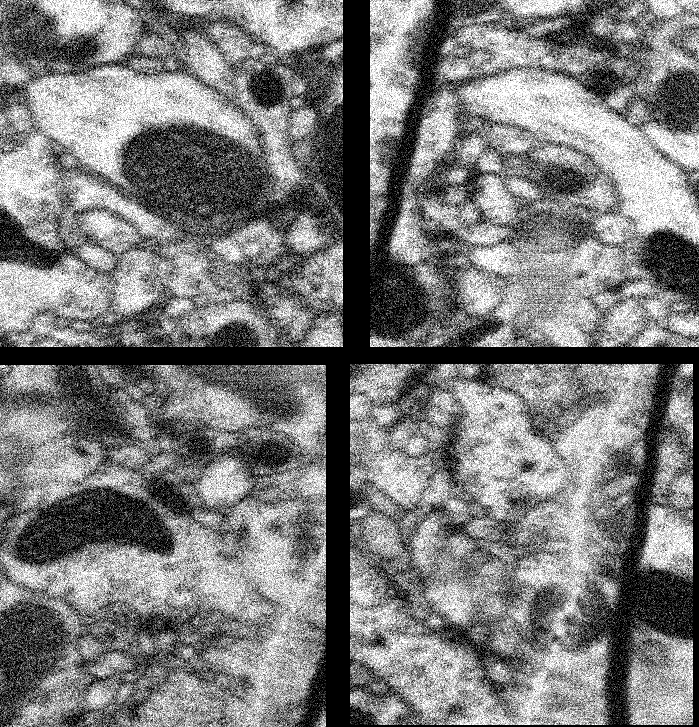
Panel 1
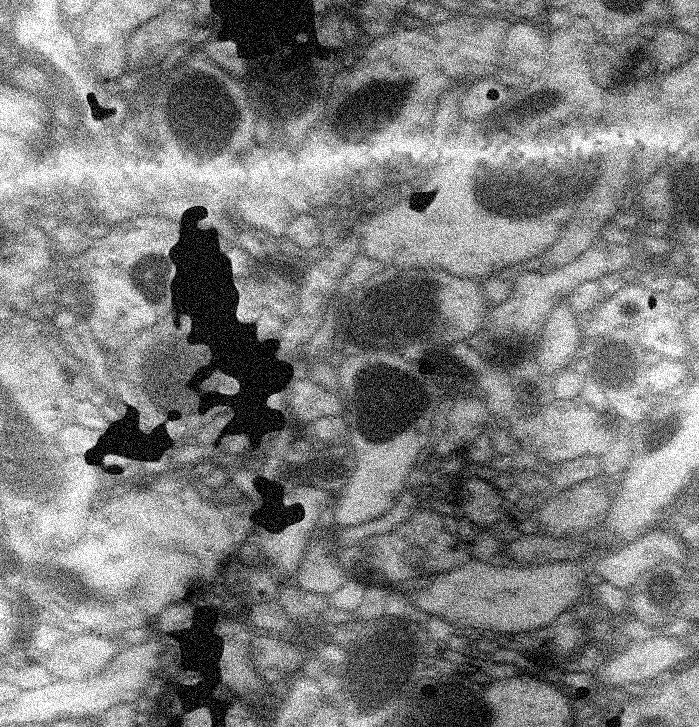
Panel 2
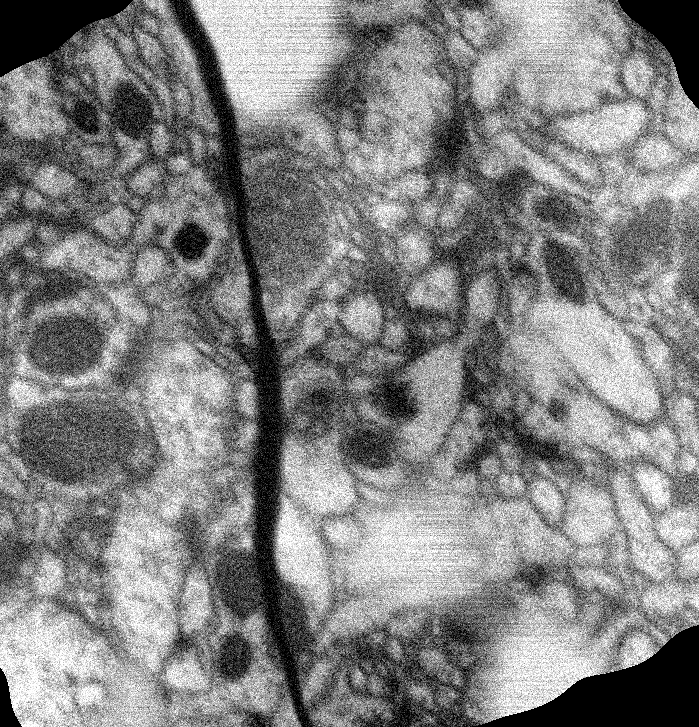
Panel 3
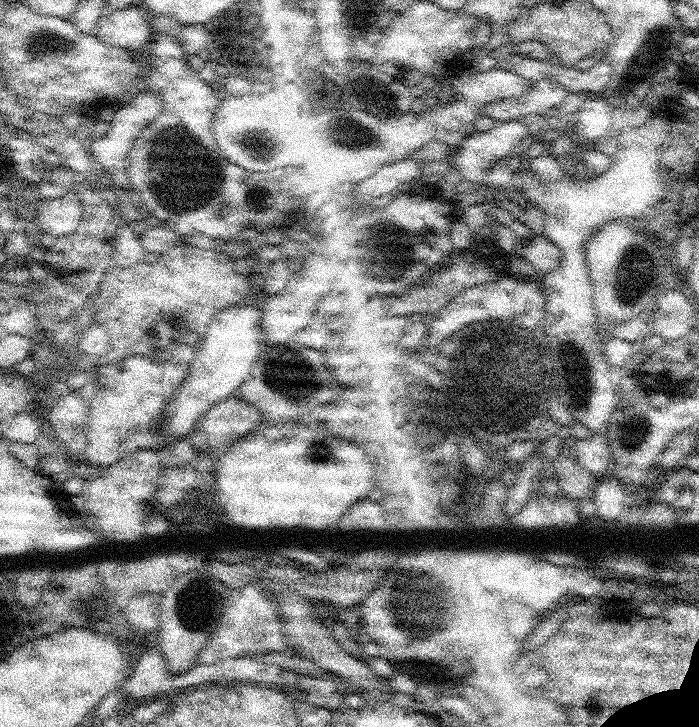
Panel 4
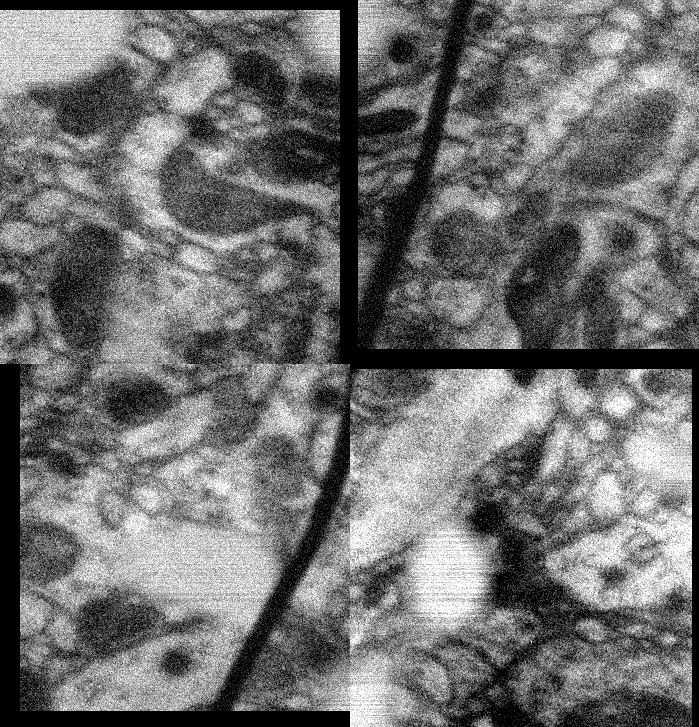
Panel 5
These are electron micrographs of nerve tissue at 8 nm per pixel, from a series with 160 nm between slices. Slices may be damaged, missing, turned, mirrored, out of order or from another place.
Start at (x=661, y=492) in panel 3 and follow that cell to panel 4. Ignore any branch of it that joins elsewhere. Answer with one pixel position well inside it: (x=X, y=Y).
(x=109, y=152)

